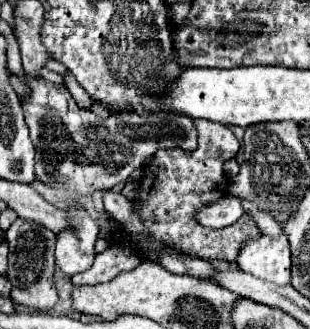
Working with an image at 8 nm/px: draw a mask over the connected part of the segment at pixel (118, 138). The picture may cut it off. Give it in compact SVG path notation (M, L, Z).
M29 77L27 83L33 89L33 95L23 101L23 111L31 131L31 141L37 149L35 175L45 185L61 191L75 191L77 197L83 197L97 189L111 189L125 181L135 169L143 167L147 159L153 157L157 147L183 147L187 151L197 147L197 131L189 117L155 113L147 119L125 111L111 113L107 119L99 121L93 111L79 109L65 87Z

